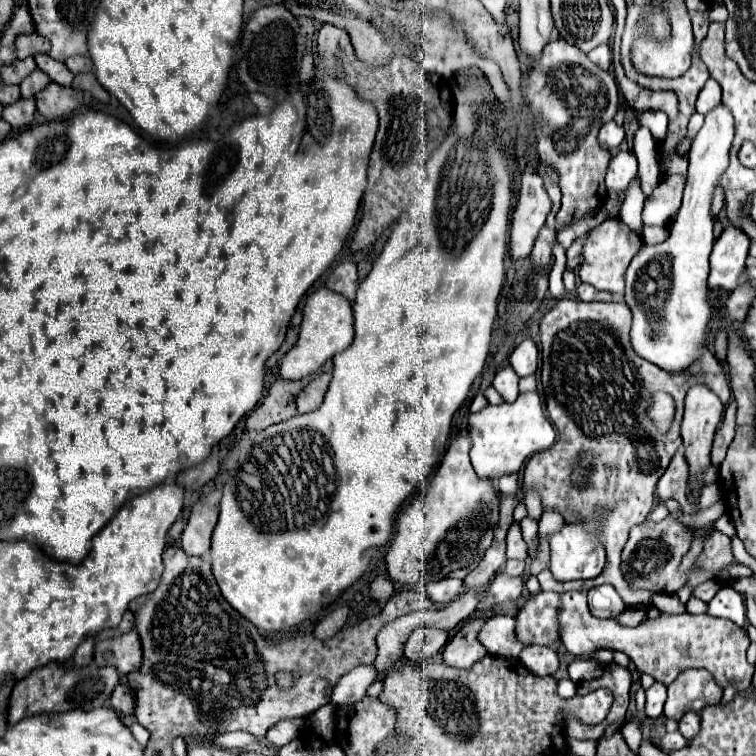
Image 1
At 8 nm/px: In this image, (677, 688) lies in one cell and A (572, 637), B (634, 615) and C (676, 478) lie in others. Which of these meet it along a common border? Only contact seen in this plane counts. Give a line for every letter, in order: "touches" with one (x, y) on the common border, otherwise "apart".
A: touches (698, 668)
B: apart
C: apart

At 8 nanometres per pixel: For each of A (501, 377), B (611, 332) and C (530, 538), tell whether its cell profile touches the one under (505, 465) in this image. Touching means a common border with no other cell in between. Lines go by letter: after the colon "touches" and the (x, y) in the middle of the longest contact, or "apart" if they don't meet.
A: touches (514, 400)
B: touches (543, 449)
C: apart

